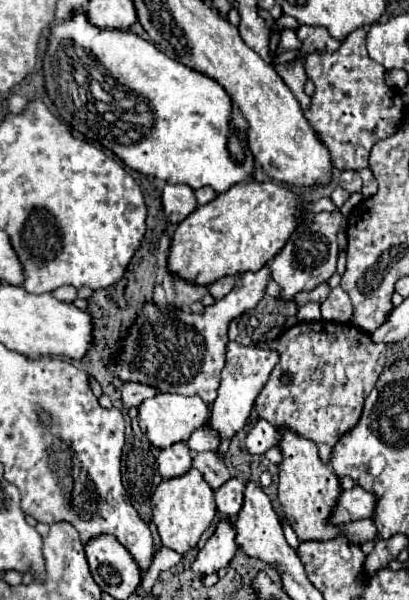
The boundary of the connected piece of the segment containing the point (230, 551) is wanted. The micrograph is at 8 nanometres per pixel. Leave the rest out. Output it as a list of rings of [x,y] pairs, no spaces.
[[[222,518],[216,532],[208,538],[206,546],[202,550],[198,550],[198,556],[192,562],[194,574],[206,576],[206,574],[218,572],[220,568],[228,566],[236,554],[234,534],[236,534],[236,530]]]

